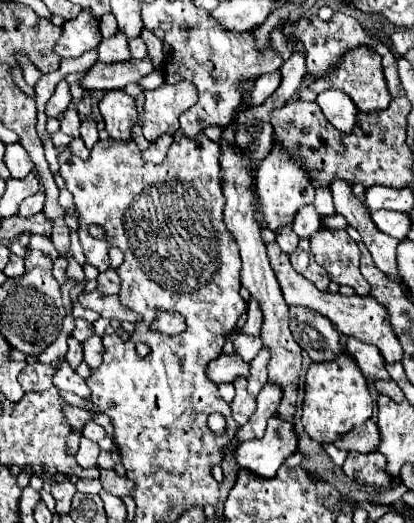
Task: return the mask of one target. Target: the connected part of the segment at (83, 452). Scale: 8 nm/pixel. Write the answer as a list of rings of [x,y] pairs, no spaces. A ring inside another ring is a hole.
[[[81,436],[81,446],[79,446],[79,452],[77,452],[77,456],[75,456],[75,460],[79,462],[79,466],[83,466],[83,468],[93,468],[93,466],[97,466],[97,456],[99,456],[99,446],[97,446],[97,442],[91,442],[89,438],[85,438],[85,436]]]

